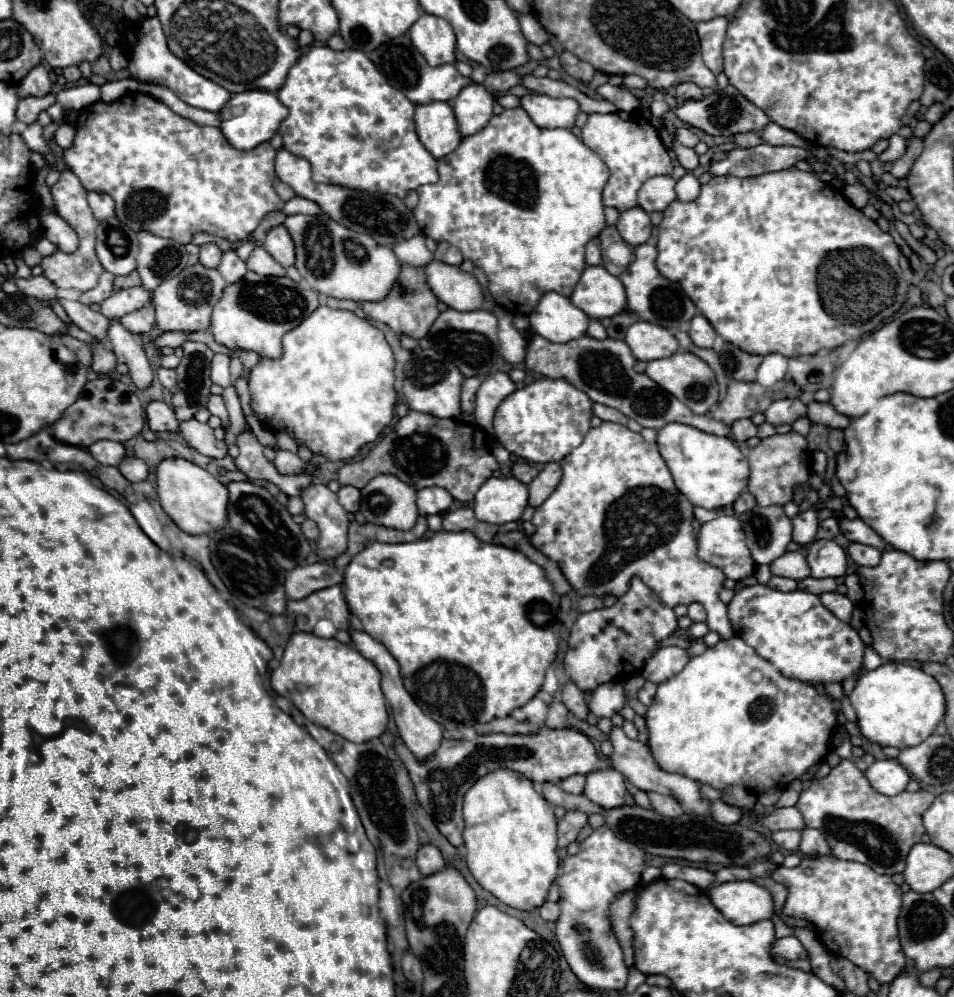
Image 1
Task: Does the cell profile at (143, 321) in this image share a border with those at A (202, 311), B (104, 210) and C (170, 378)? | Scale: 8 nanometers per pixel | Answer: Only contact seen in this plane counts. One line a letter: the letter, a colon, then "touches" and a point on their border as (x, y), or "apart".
A: touches (155, 312)
B: apart
C: apart

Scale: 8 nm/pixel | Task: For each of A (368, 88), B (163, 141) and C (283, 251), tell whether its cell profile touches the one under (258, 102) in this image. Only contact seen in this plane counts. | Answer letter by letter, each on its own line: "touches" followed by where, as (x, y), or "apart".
A: touches (287, 110)
B: touches (235, 147)
C: apart

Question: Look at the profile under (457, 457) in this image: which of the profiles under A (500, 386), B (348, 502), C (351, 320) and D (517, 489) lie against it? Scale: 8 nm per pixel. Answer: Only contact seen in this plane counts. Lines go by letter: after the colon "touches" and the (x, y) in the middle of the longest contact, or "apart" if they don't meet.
A: touches (482, 429)
B: touches (351, 485)
C: touches (380, 437)
D: touches (479, 487)

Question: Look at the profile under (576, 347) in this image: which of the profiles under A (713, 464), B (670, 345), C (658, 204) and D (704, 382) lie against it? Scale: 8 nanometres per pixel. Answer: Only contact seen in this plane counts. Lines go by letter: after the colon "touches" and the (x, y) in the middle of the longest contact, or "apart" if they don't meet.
A: touches (685, 424)
B: touches (630, 349)
C: apart
D: touches (672, 395)

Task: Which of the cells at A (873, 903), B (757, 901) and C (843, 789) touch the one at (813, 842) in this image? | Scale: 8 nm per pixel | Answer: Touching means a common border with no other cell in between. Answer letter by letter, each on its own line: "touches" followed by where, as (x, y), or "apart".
A: touches (817, 855)
B: apart
C: touches (822, 835)

